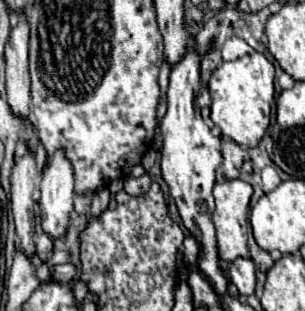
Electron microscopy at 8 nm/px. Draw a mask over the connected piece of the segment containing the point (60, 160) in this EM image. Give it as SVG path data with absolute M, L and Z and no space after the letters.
M57 150L45 164L41 174L41 224L43 230L57 240L67 232L69 214L73 210L73 166L63 150Z

